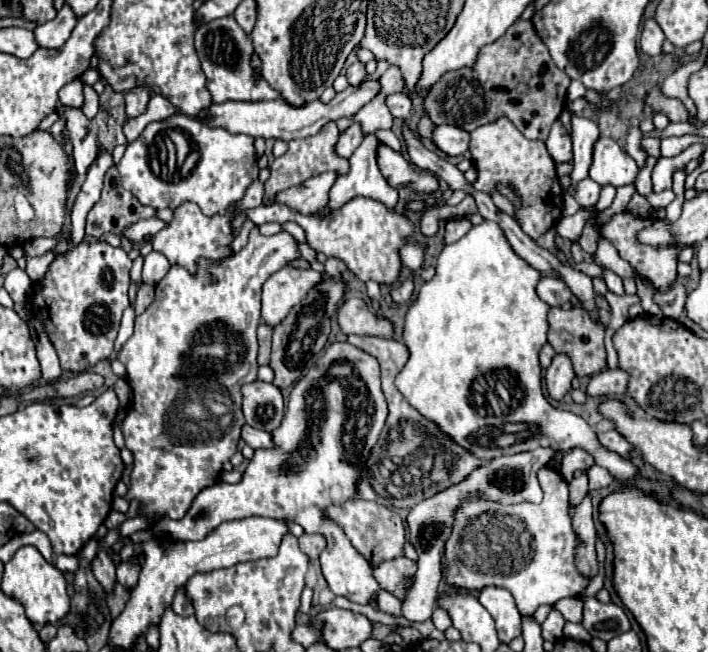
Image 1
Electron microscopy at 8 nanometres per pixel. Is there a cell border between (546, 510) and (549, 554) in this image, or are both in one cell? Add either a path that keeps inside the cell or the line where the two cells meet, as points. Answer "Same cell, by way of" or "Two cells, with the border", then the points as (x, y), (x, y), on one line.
Same cell, by way of (547, 534)

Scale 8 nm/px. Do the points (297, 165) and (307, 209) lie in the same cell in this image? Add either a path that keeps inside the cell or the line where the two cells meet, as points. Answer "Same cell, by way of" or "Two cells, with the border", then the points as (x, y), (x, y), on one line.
Two cells, with the border (272, 202), (279, 191), (301, 185), (307, 179), (321, 175), (321, 173), (335, 172), (338, 176)

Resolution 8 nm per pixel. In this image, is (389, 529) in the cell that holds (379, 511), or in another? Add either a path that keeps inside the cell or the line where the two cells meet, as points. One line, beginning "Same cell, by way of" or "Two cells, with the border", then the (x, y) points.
Same cell, by way of (384, 520)

